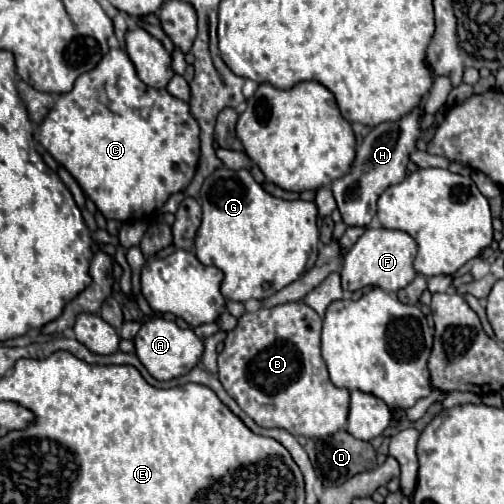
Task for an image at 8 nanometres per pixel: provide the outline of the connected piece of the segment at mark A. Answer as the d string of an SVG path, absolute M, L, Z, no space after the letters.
M155 318L141 324L141 330L133 338L133 344L137 358L155 380L171 380L183 376L191 368L195 368L203 356L203 342L195 336L195 332L189 328L183 330L175 322L169 322L165 318Z

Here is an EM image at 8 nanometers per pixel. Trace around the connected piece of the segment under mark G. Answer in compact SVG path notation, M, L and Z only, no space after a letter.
M217 168L201 186L203 218L195 236L195 254L201 264L223 270L221 294L225 300L263 300L299 280L317 258L317 208L305 200L281 200L267 194L249 170Z

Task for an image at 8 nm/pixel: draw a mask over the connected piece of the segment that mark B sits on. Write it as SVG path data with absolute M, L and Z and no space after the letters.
M287 302L287 304L281 304L281 306L275 306L275 308L259 308L257 312L245 312L235 330L231 330L225 338L225 348L223 352L219 354L219 380L223 384L223 388L227 390L227 394L245 410L245 414L249 414L257 426L261 428L283 428L287 432L291 432L293 436L305 436L305 438L325 438L325 436L331 436L335 434L337 430L343 430L345 424L347 424L347 410L349 410L349 392L345 388L337 388L331 380L329 380L329 374L327 374L327 366L321 358L321 318L319 314L307 306L305 302Z

